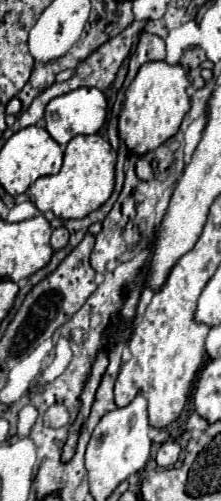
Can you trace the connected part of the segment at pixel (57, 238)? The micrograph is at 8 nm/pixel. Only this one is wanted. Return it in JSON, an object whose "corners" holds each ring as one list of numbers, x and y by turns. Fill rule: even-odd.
{"corners":[[61,225,61,227,57,227,55,231,53,231,53,235,51,235,51,247,55,249,55,251,59,251,59,249,63,249,65,245,67,245,67,241,69,241,69,231]]}

